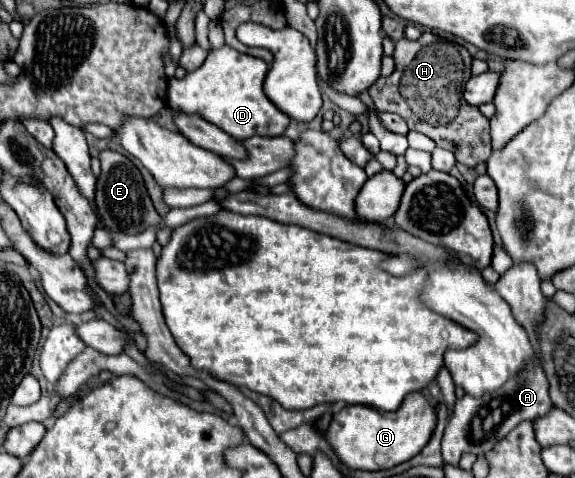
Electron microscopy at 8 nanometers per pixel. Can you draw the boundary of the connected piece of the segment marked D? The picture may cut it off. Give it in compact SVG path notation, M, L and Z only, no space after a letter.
M230 46L208 52L204 64L184 78L168 80L168 106L172 110L184 110L184 114L200 114L210 124L222 128L236 140L252 136L282 136L290 118L280 112L264 94L262 84L268 66L264 60L240 54Z

